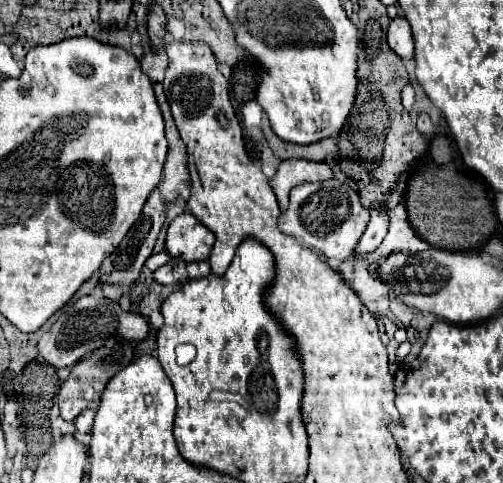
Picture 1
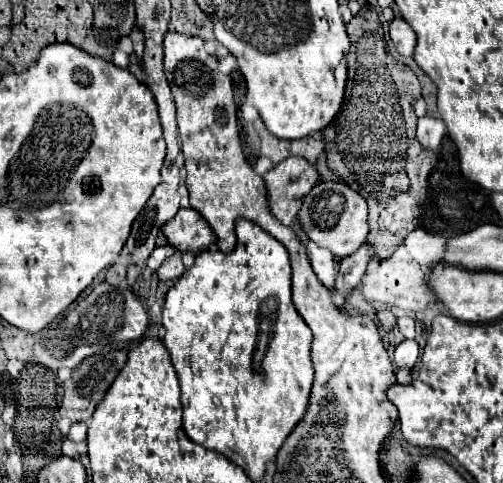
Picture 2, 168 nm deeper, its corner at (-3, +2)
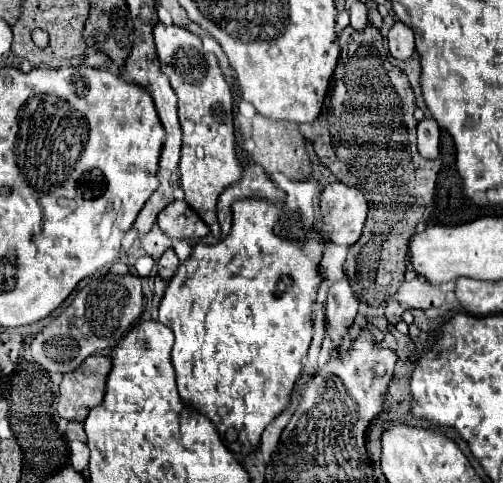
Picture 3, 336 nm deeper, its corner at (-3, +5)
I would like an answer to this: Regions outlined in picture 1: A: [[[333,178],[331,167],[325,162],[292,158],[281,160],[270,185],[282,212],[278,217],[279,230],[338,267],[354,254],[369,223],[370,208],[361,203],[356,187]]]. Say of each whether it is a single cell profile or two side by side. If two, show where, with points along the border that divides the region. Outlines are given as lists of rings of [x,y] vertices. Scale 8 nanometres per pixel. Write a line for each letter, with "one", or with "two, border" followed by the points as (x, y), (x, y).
A: two, border (332, 179), (302, 182), (289, 193), (287, 206), (281, 211)

